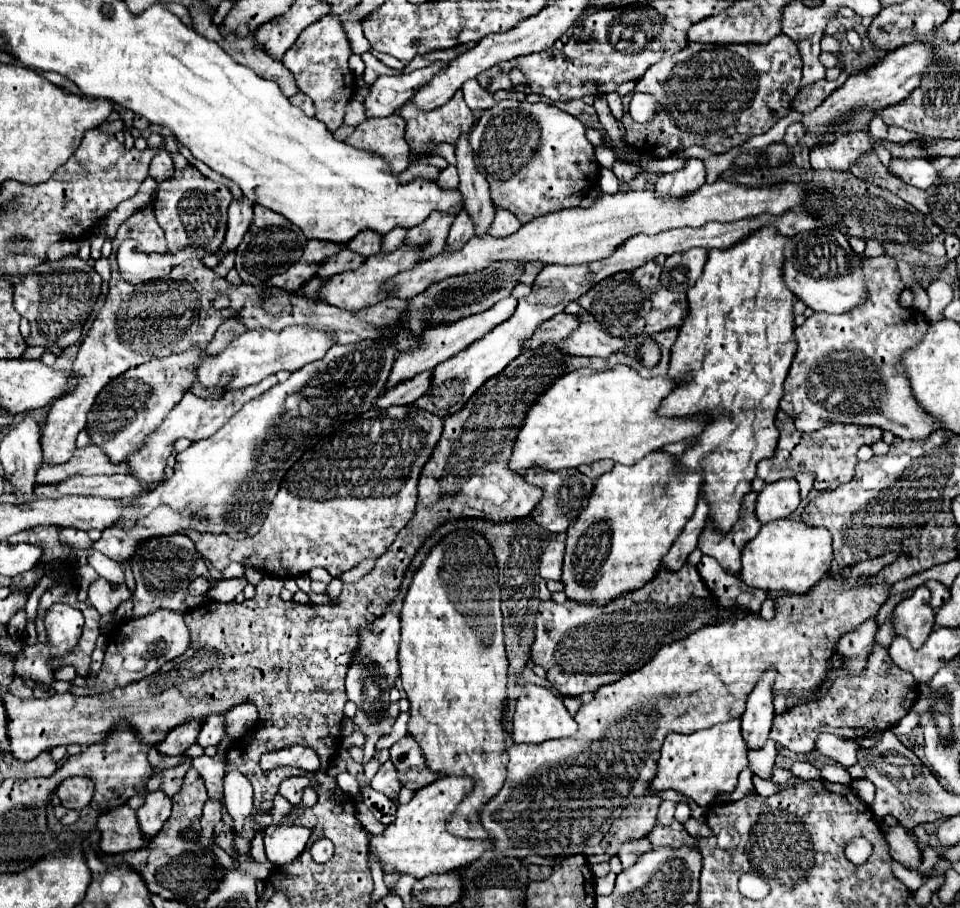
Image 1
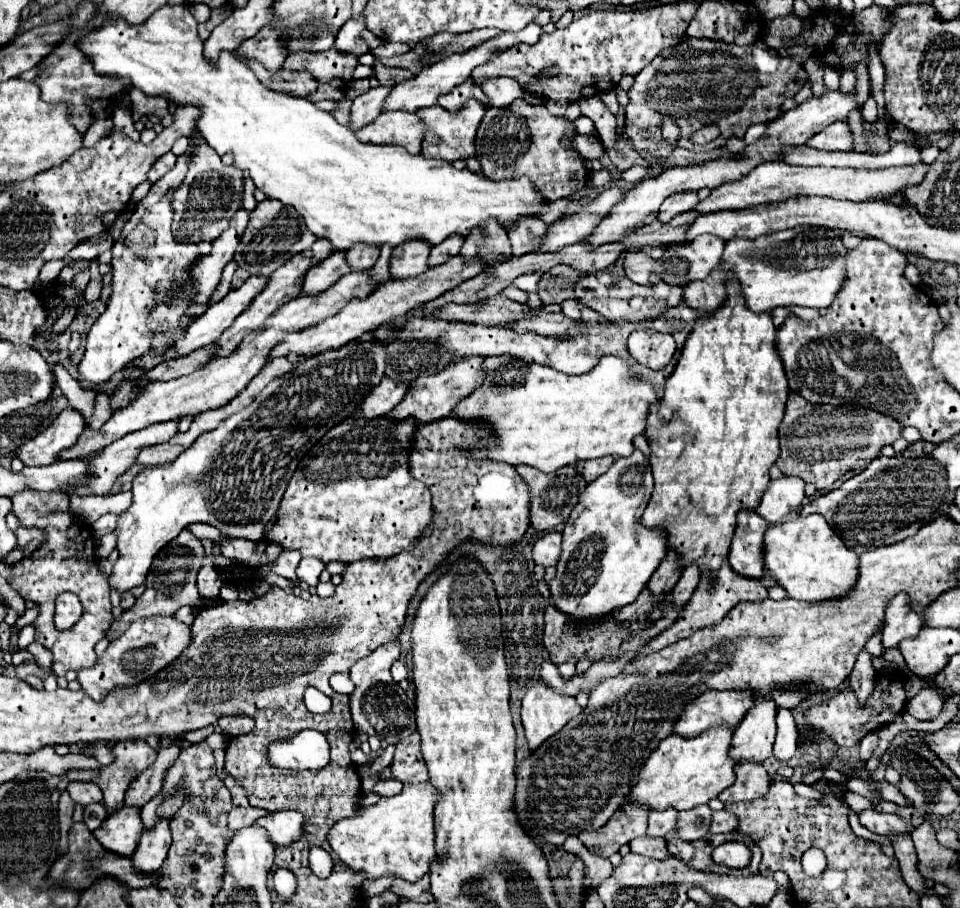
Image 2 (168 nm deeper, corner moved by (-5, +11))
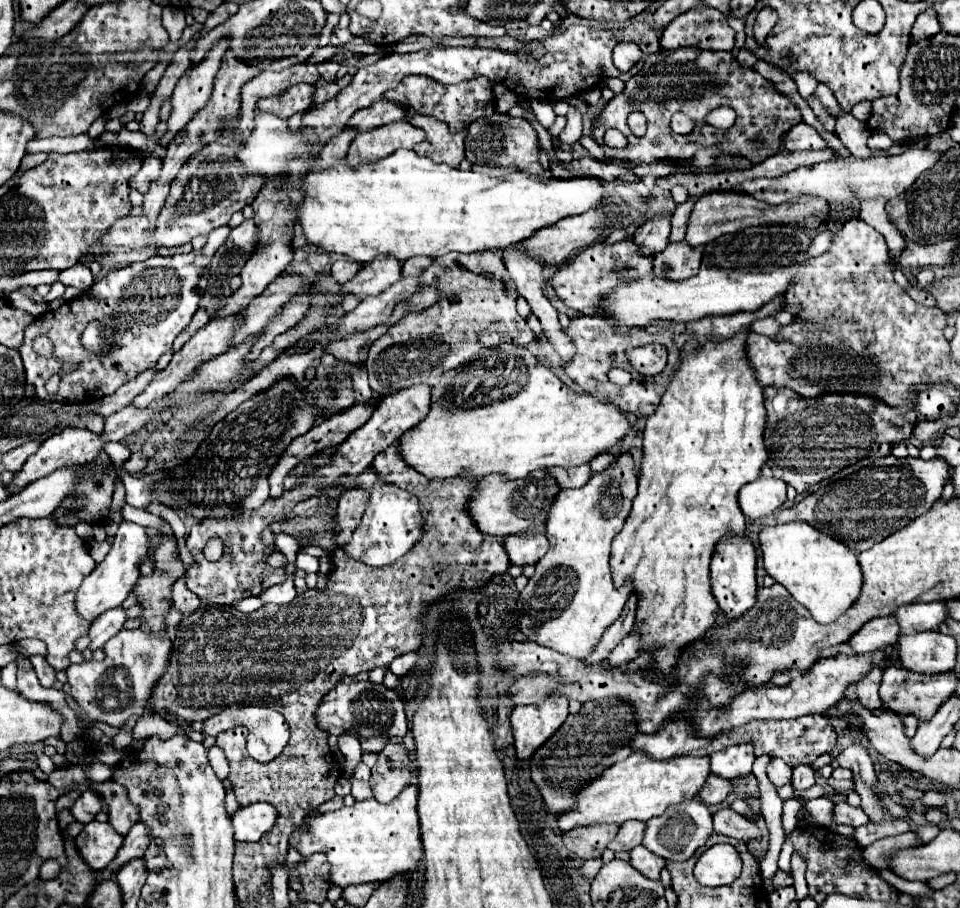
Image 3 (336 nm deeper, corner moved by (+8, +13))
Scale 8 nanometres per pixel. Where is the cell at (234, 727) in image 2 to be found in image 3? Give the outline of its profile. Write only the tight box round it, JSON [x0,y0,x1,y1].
[203,706,289,762]

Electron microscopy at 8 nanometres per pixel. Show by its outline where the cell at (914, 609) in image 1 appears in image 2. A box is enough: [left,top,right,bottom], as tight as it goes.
[882,592,924,648]

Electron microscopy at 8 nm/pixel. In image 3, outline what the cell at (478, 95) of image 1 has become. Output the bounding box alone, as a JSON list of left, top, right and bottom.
[495,90,517,112]

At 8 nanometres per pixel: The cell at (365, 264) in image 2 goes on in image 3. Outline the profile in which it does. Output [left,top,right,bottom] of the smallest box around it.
[331,260,361,284]

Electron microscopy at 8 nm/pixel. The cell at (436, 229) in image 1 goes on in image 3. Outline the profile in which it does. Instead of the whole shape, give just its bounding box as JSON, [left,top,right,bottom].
[339,256,403,298]

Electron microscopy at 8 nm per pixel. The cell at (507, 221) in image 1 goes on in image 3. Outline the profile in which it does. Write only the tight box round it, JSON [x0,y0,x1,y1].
[501,244,575,360]

